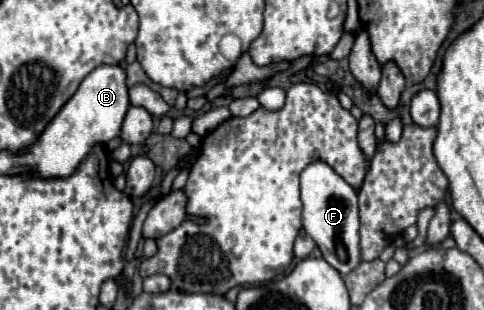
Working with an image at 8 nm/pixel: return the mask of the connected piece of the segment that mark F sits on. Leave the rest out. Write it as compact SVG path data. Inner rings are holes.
M325 162L309 164L301 174L303 228L319 246L323 258L341 274L347 276L361 264L359 254L359 210L357 192Z

